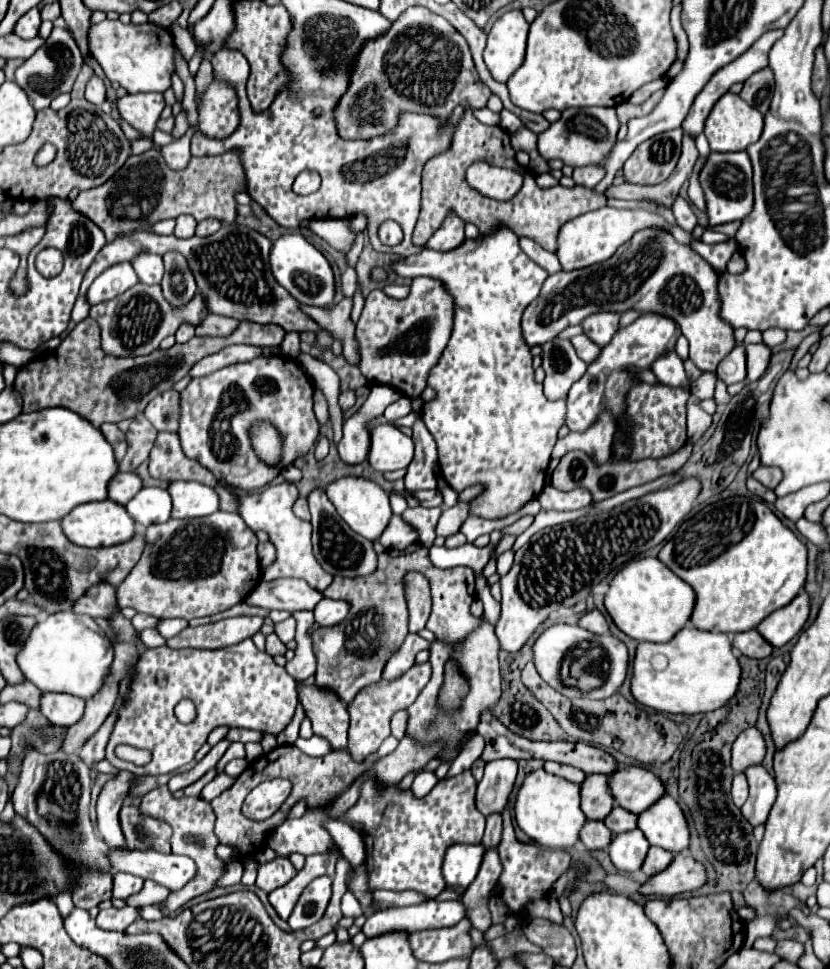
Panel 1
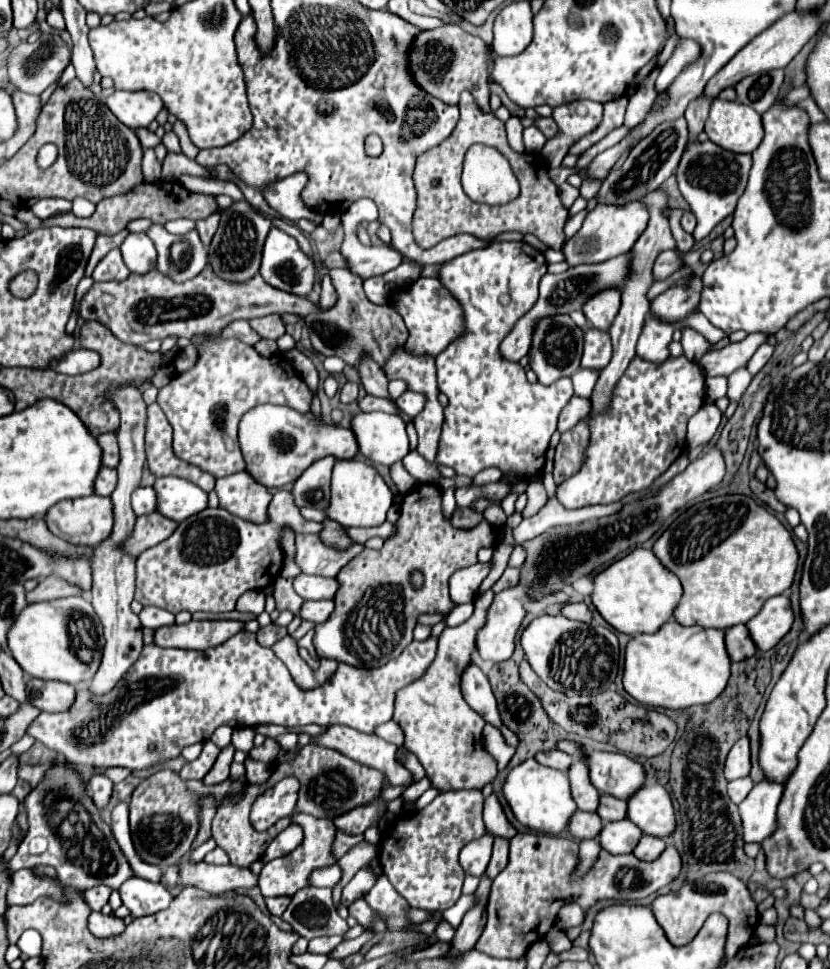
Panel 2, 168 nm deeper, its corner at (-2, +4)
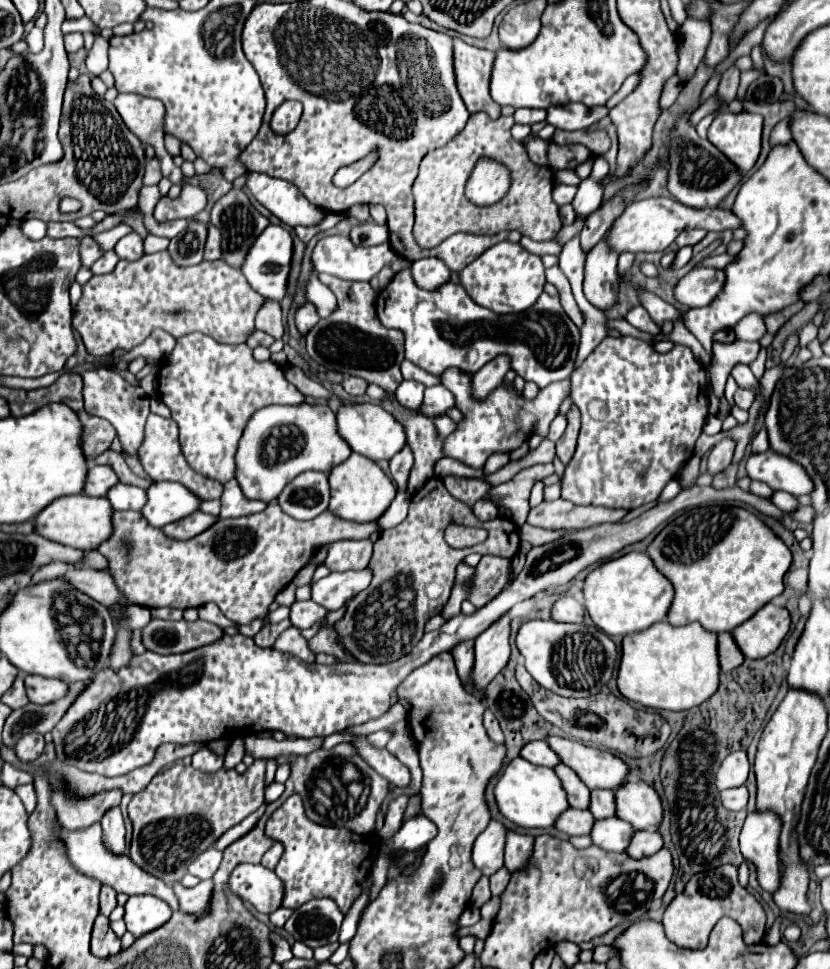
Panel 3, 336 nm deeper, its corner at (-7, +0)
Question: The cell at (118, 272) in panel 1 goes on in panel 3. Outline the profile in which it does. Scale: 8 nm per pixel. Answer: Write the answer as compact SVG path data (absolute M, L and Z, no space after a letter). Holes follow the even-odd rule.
M108 250L108 252L102 254L100 260L96 260L96 264L90 270L92 270L92 274L98 274L98 276L100 274L108 274L108 272L112 272L112 268L116 268L118 262L120 262L120 258L116 256L116 252Z

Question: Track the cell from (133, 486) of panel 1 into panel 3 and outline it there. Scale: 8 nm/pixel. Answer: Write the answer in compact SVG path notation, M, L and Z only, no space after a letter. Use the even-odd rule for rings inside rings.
M90 466L84 494L86 496L106 496L112 486L118 484L118 476L110 466Z

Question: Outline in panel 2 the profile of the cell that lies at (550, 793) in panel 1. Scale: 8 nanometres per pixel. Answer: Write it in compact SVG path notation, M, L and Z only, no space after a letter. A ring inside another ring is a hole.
M529 758L519 766L511 768L503 784L503 796L519 822L541 834L561 834L563 830L567 830L567 820L577 810L577 804L571 796L571 788L567 784L567 774L541 766L535 758Z

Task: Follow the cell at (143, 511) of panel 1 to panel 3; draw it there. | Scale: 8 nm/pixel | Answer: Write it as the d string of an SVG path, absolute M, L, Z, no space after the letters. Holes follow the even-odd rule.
M116 484L108 492L106 498L110 500L114 510L140 510L148 502L144 488L136 488L136 486L128 486L128 484Z

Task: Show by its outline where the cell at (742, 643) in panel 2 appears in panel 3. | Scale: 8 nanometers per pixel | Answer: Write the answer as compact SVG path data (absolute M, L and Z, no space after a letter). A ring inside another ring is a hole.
M730 632L718 634L718 654L720 654L720 668L722 672L730 672L744 662L742 650L736 646L736 640Z

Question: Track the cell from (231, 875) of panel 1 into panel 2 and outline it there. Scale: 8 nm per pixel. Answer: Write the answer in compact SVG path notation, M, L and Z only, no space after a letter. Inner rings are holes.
M143 878L127 880L127 884L119 888L119 894L123 906L129 908L133 918L141 918L165 910L173 900L173 896L161 884L151 884L149 880Z

